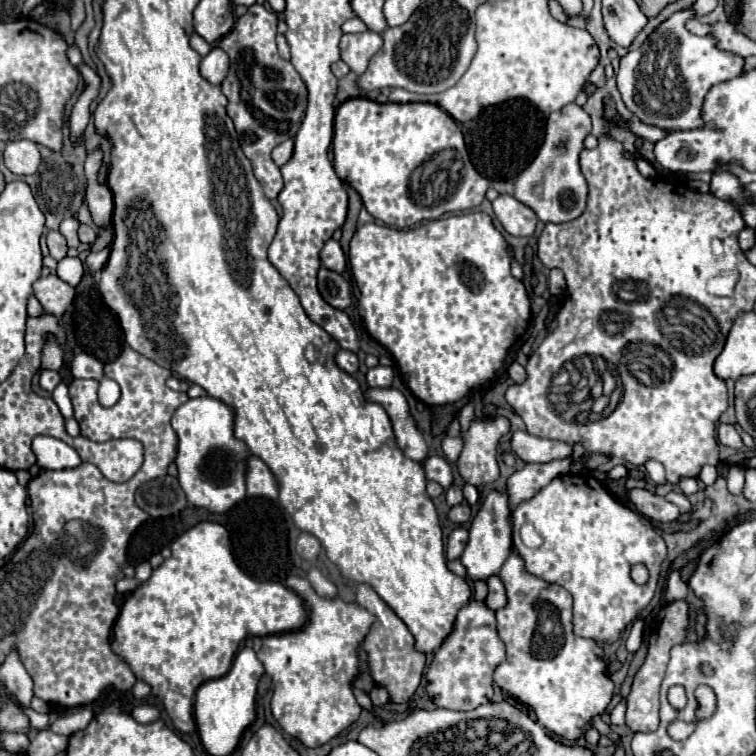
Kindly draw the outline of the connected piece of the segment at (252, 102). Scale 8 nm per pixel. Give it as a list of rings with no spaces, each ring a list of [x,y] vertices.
[[[253,4],[219,42],[219,48],[231,58],[229,74],[221,84],[223,94],[229,100],[227,116],[233,120],[241,150],[251,160],[253,174],[269,200],[277,198],[283,190],[281,170],[271,160],[271,150],[297,134],[307,108],[307,86],[293,64],[277,54],[275,36],[277,14],[265,10],[261,4]]]

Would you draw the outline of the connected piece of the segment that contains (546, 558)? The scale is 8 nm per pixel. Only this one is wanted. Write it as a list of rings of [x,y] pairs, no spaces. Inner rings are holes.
[[[563,474],[551,480],[537,496],[517,506],[513,512],[513,544],[525,560],[527,572],[547,582],[559,584],[573,594],[573,626],[575,634],[597,642],[615,642],[621,632],[637,618],[651,602],[659,578],[661,562],[667,556],[663,538],[653,530],[651,522],[611,498],[611,494],[589,474]],[[643,564],[649,570],[649,580],[637,584],[631,578],[631,568]]]

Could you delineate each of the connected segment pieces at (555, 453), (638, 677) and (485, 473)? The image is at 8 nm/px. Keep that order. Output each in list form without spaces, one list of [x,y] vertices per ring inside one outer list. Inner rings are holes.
[[[515,432],[511,438],[511,452],[525,462],[547,464],[551,460],[565,460],[573,456],[573,444],[561,440],[547,440],[531,436],[529,432]]]
[[[677,600],[661,608],[661,612],[655,618],[655,626],[649,638],[649,654],[643,666],[639,668],[639,672],[635,674],[631,694],[627,696],[625,722],[633,732],[651,732],[659,726],[659,686],[661,686],[661,680],[665,676],[665,668],[669,662],[669,650],[675,644],[685,642],[685,634],[687,634],[687,602]]]
[[[501,416],[471,422],[467,434],[461,434],[465,438],[465,446],[457,460],[457,470],[465,482],[489,484],[499,478],[497,442],[507,432],[509,420]]]

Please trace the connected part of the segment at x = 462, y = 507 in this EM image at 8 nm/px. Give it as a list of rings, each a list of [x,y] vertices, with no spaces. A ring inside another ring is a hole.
[[[467,502],[453,506],[451,512],[449,512],[449,520],[455,522],[455,524],[467,524],[471,520],[471,506]]]

